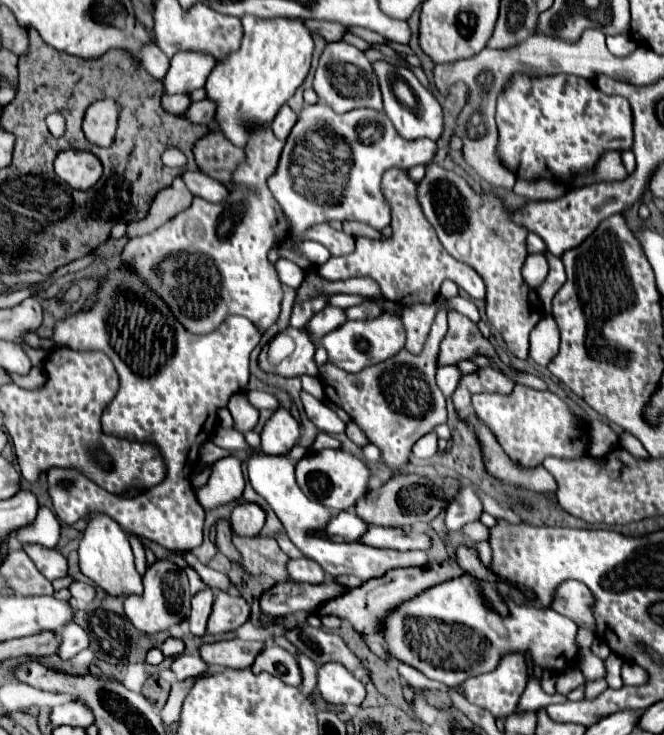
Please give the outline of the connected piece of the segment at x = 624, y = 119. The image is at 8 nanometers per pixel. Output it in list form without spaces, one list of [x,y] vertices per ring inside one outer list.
[[[514,74],[508,82],[506,88],[500,92],[498,96],[498,158],[502,162],[502,166],[506,166],[508,170],[512,170],[518,178],[522,180],[538,180],[540,176],[552,178],[558,184],[566,184],[570,186],[572,180],[580,178],[580,176],[588,176],[596,172],[596,164],[600,162],[602,154],[608,150],[630,150],[634,144],[634,120],[632,120],[632,108],[630,102],[622,96],[608,96],[604,92],[600,92],[592,82],[584,80],[584,78],[576,78],[576,76],[568,76],[568,74],[552,74],[552,76],[528,76],[528,74]]]

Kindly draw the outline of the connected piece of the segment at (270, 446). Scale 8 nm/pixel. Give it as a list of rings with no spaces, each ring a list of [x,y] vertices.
[[[278,408],[264,424],[262,450],[266,454],[286,456],[292,450],[292,446],[298,442],[298,438],[300,438],[298,422],[288,410]]]

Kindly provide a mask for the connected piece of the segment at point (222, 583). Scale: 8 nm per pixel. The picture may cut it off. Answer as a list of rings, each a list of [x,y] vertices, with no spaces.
[[[191,552],[185,553],[184,558],[186,562],[188,562],[188,566],[194,568],[194,570],[200,574],[200,578],[202,578],[210,588],[214,588],[214,590],[230,590],[230,588],[234,588],[234,584],[230,582],[230,578],[228,578],[226,574],[216,572],[216,570],[212,570],[210,566],[198,562],[198,558]]]

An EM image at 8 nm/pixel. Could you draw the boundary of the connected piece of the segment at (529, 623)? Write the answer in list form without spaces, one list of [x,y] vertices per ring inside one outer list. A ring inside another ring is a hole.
[[[468,575],[460,576],[432,586],[428,592],[416,596],[416,600],[402,604],[396,614],[392,612],[392,616],[388,616],[380,636],[384,638],[388,654],[412,664],[428,678],[446,686],[458,686],[468,676],[490,672],[504,652],[528,652],[540,668],[550,668],[556,674],[576,666],[578,650],[574,636],[578,626],[572,620],[558,612],[516,606],[510,600],[506,600],[506,604],[510,616],[502,618],[486,604]],[[424,620],[434,620],[436,628],[424,630]]]

